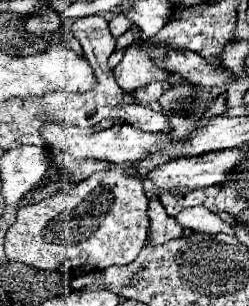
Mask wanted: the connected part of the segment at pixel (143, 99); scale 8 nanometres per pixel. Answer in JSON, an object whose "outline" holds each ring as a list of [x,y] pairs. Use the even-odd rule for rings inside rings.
{"outline":[[[152,81],[152,83],[148,83],[148,85],[140,87],[140,89],[136,89],[134,97],[136,97],[136,103],[138,103],[138,105],[150,105],[150,103],[156,103],[162,93],[164,93],[162,83]]]}

